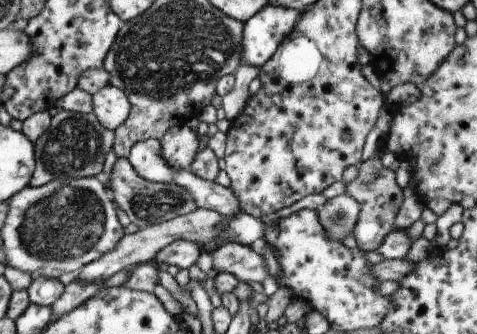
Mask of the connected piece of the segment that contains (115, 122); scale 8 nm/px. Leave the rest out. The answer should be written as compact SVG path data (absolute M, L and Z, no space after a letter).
M109 84L92 94L91 104L97 122L112 131L127 118L130 111L125 92Z

